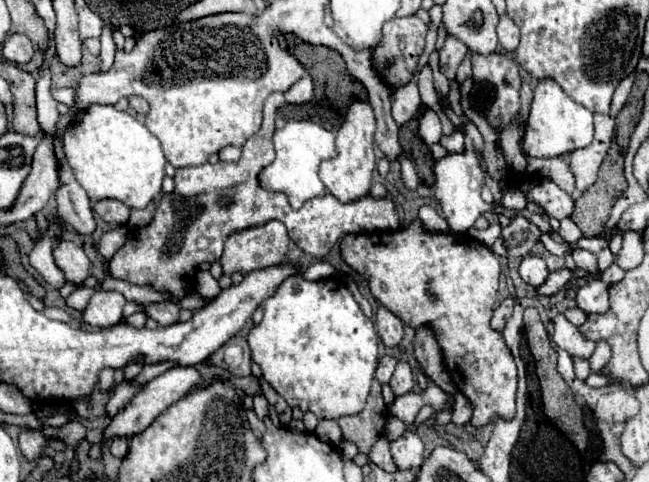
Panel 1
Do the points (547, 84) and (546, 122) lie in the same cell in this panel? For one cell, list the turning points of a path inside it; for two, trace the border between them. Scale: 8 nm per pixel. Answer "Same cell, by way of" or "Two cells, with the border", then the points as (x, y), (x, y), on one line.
Same cell, by way of (552, 107)

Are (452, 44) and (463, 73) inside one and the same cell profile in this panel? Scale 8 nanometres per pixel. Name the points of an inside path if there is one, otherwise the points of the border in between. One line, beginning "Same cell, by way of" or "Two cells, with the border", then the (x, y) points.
Two cells, with the border (455, 79), (457, 69), (460, 67), (462, 60), (466, 57), (466, 54), (469, 51)

